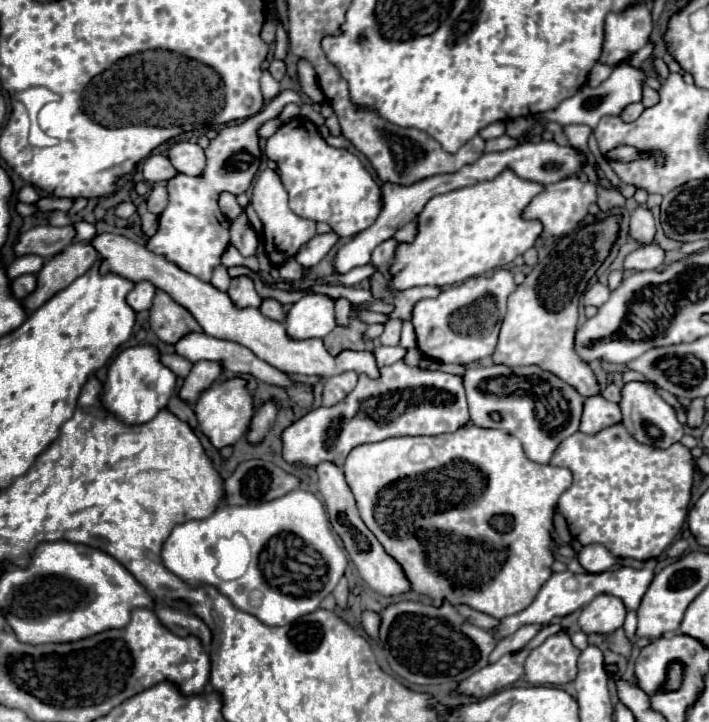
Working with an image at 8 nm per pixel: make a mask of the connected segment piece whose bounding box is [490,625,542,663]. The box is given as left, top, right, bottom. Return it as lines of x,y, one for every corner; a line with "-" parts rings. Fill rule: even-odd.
526,625
526,627
520,627
514,635
508,635
502,641
498,641
496,647
494,647
494,651
490,653
490,663
496,663
506,653
514,653
514,651
522,649
528,641
532,641
536,637
536,633
540,629
542,629
540,625

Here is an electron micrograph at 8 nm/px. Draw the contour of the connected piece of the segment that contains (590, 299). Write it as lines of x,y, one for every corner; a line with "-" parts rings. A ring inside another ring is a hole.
596,283
592,289
586,291
584,295
584,305
594,305
594,307
600,307
606,303
606,299
610,297
610,289
604,287
602,283

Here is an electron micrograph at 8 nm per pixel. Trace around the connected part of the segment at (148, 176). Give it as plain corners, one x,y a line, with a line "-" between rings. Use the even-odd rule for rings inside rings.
150,155
144,161
144,179
150,181
150,183
168,181
168,179
172,179
176,175
178,175
178,171
172,167
168,157
164,157
164,155

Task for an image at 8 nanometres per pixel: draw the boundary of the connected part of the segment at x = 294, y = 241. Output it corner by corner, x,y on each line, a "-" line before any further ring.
264,169
256,183
254,183
254,191
252,191
252,207
256,209
258,217
264,223
264,247
266,247
266,255
270,257
272,265
280,267
286,259
294,257
296,251
308,243
314,235
316,235
316,223
310,219
302,219
298,215
294,215
288,207
288,193
280,181
280,175
272,169

